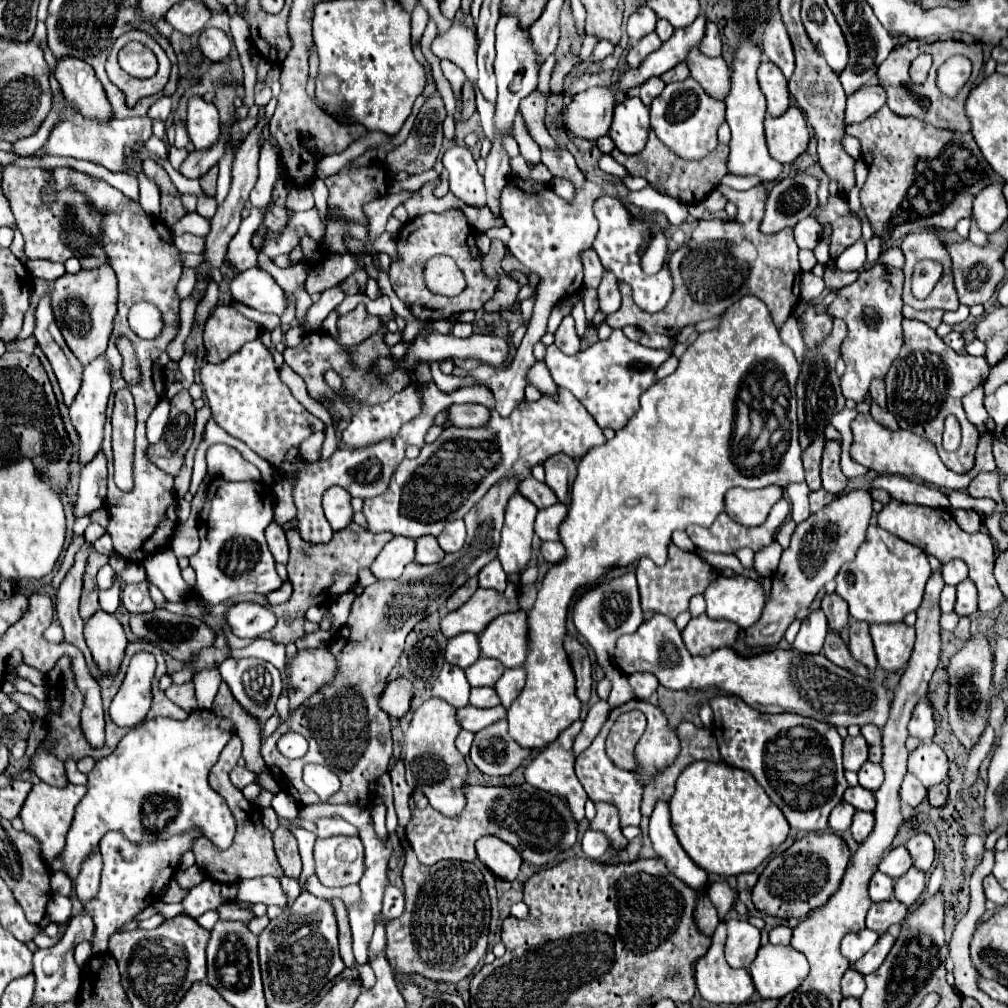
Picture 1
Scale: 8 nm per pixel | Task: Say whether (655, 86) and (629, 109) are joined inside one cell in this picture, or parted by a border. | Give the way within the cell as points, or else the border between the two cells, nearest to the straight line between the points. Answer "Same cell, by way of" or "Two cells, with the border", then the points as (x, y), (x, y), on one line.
Two cells, with the border (635, 93), (642, 99), (642, 102), (647, 107), (649, 107)

